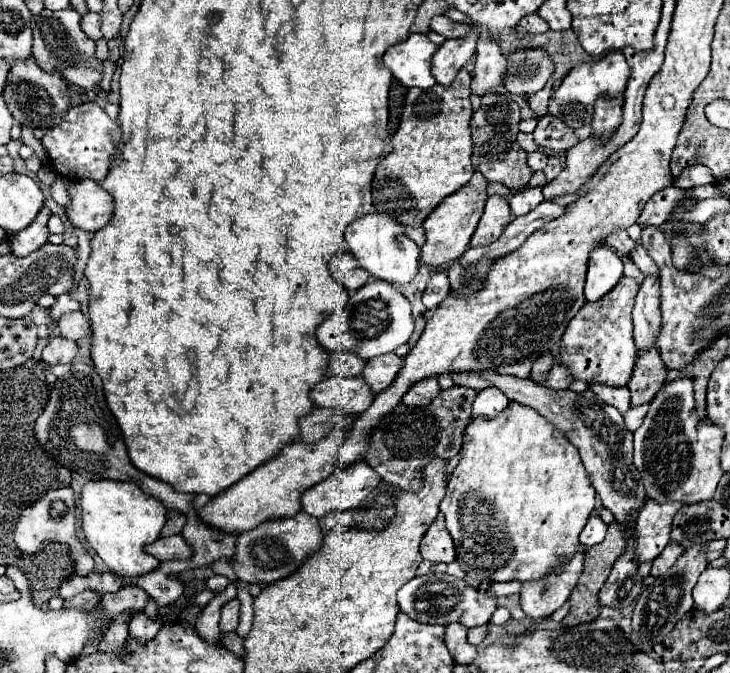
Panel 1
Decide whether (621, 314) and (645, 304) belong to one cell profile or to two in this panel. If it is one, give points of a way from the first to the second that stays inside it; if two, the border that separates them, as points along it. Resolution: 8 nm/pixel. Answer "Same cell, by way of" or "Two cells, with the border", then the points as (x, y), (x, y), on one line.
Two cells, with the border (637, 358), (636, 346), (634, 341), (634, 324), (632, 319), (632, 311), (635, 307), (636, 293), (639, 293), (640, 285)

